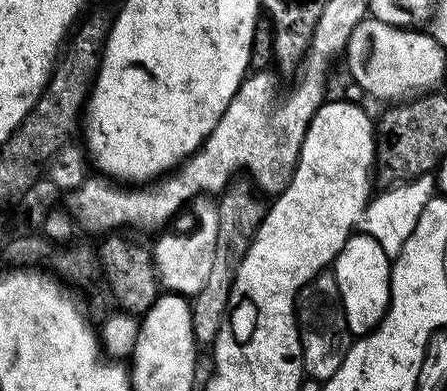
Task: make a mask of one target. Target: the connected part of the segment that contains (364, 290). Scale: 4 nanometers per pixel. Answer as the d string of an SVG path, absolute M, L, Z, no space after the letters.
M362 231L352 232L350 239L345 243L345 247L341 247L341 251L335 257L333 272L335 282L339 288L339 302L343 304L343 310L345 311L347 330L356 338L364 337L365 334L375 329L387 313L387 304L391 302L392 264L392 258L385 255L381 243L377 243L377 239L373 239L369 234Z

